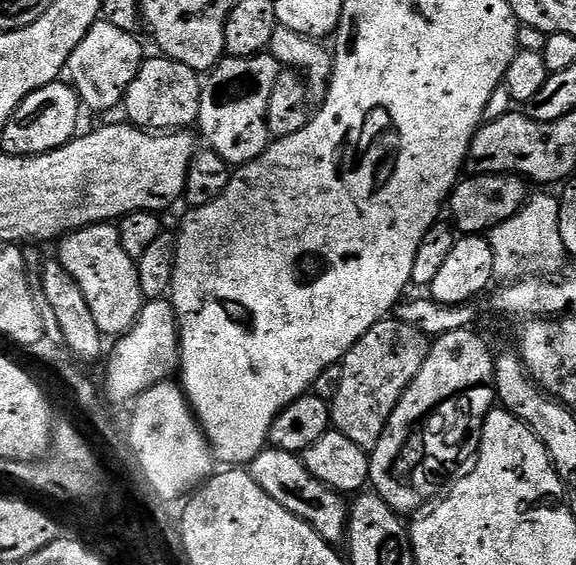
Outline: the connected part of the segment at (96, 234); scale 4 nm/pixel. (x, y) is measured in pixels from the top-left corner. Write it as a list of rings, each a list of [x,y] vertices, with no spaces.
[[[111,223],[86,225],[83,229],[66,234],[58,245],[57,260],[65,267],[65,271],[69,271],[69,275],[73,275],[73,279],[77,279],[77,287],[81,287],[82,293],[85,294],[85,303],[89,303],[89,312],[93,315],[99,330],[103,332],[104,338],[118,339],[129,332],[143,310],[145,298],[139,282],[138,264],[129,255],[125,255],[125,247],[121,247],[118,228]]]

